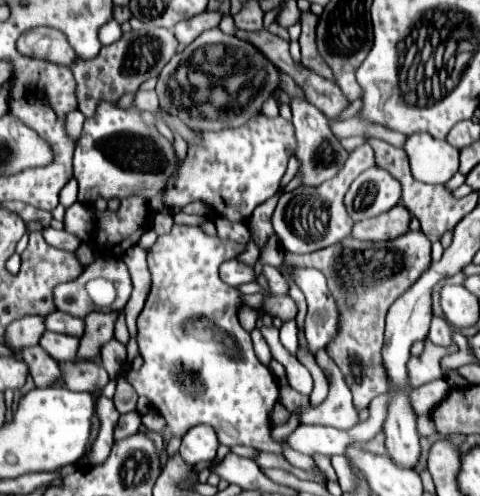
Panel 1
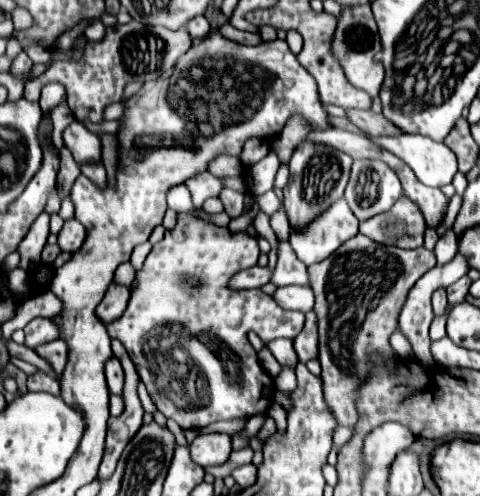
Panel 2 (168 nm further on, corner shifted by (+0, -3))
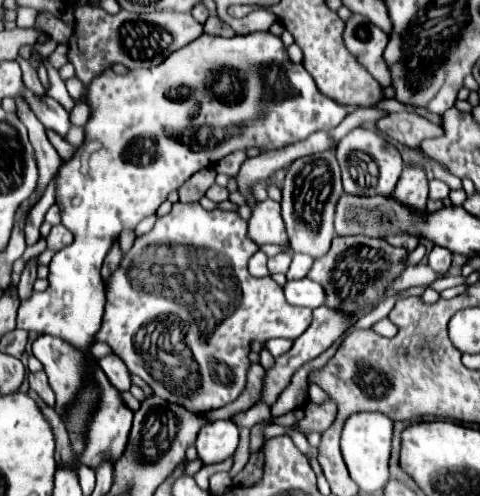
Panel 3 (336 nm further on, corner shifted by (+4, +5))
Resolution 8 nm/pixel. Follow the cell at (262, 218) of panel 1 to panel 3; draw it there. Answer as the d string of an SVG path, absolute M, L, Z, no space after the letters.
M261 250L257 251L248 262L248 270L254 277L265 277L270 275L267 268L268 257Z

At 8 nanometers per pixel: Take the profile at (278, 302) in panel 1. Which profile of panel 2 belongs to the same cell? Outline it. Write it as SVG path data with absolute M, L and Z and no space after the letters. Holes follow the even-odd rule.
M178 214L176 226L166 230L164 238L152 246L152 252L136 272L136 286L132 288L124 316L108 324L110 338L124 344L156 408L182 430L262 414L272 402L274 380L260 368L246 334L254 330L264 342L274 338L294 340L304 328L304 314L280 308L262 290L232 290L228 286L238 270L256 266L258 256L260 250L254 236L246 232L234 234L194 214ZM186 274L192 278L186 278ZM196 332L200 332L202 342L200 364L194 364L186 350ZM196 366L204 372L204 378ZM202 380L204 384L200 384ZM184 388L198 388L196 398L188 398L190 392L184 392Z

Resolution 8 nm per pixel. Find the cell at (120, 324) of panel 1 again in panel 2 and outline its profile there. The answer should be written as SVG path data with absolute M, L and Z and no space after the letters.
M112 340L112 352L120 360L124 374L126 374L126 384L124 384L124 394L122 394L126 408L118 418L110 416L110 420L108 420L106 450L104 450L104 458L102 458L100 472L98 472L100 480L106 480L114 474L114 468L116 468L116 462L118 462L122 450L132 440L132 436L138 432L138 428L142 426L142 414L144 414L142 402L138 398L140 378L138 378L136 366L132 364L128 352L124 350L124 346L118 340Z

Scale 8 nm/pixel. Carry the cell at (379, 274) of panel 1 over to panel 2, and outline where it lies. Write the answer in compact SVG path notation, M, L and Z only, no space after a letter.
M356 234L324 262L308 268L310 288L316 294L314 312L320 328L318 362L322 366L324 402L338 426L356 424L356 388L368 372L366 354L380 352L384 356L394 356L388 338L398 328L398 316L406 296L416 280L434 266L434 252L426 248L402 250Z

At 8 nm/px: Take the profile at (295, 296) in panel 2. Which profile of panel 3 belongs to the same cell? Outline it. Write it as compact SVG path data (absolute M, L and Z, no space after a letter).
M300 278L300 280L288 280L284 284L284 296L288 304L292 306L308 306L316 308L324 304L324 290L320 284L312 282L310 278Z

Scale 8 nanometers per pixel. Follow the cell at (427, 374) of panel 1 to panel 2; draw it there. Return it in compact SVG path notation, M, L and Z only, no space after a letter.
M448 304L448 306L446 306L446 312L444 312L442 316L438 316L438 318L434 318L434 322L432 322L432 326L430 326L430 338L432 338L432 340L438 340L438 338L444 338L444 336L446 336L446 318L448 318L452 306L454 306L454 304Z

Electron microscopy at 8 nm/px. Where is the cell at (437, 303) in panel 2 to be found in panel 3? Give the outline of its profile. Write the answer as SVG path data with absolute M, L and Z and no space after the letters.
M434 246L432 252L428 254L428 266L438 274L438 278L442 278L448 272L450 260L452 260L452 252L442 246Z

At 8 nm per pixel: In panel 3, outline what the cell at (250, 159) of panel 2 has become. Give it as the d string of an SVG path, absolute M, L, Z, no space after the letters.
M238 150L238 152L232 152L232 154L228 154L226 158L222 158L218 164L216 164L216 172L218 174L228 174L228 176L236 176L238 174L238 170L240 170L240 164L246 160L248 156L246 156L246 152L242 152L242 150Z

